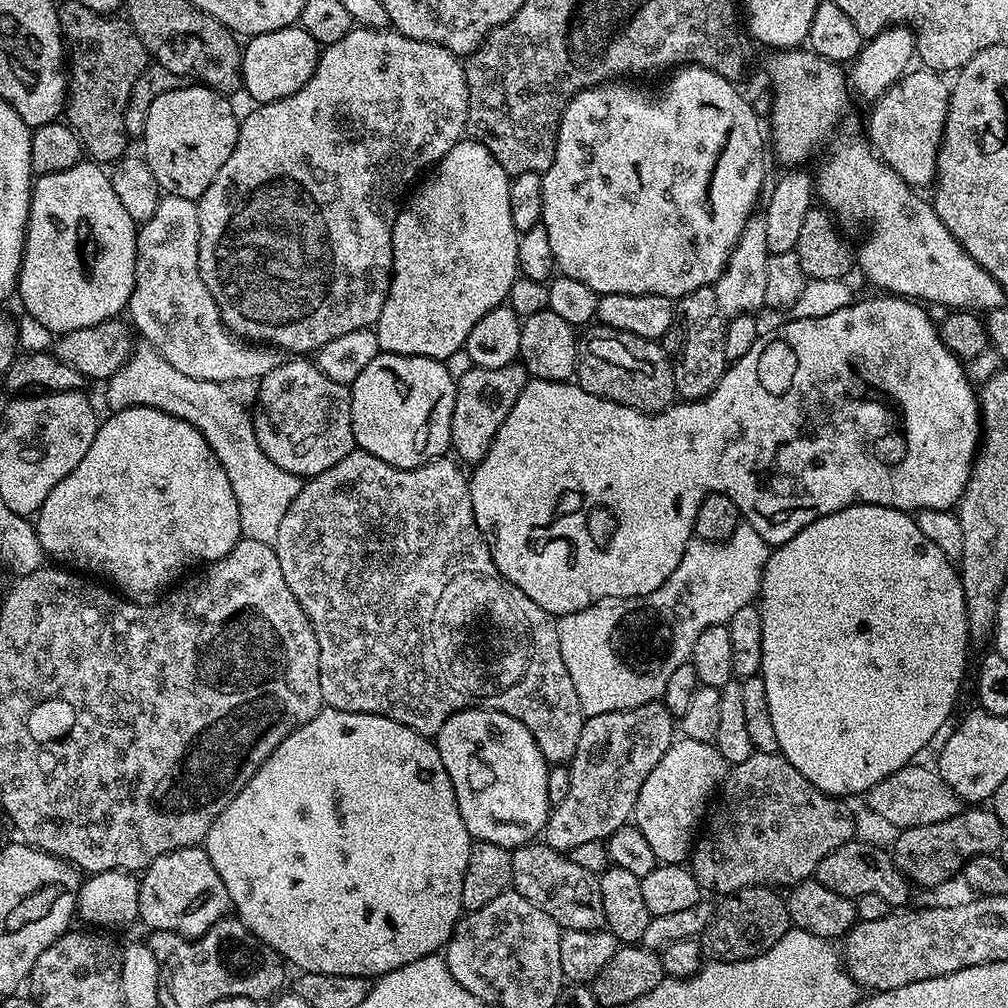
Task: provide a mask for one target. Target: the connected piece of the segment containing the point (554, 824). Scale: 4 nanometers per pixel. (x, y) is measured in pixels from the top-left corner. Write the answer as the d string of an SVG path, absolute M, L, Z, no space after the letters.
M660 700L630 710L587 717L582 726L582 734L578 738L578 746L568 764L570 794L566 794L566 798L562 798L562 802L549 811L548 821L544 823L542 833L543 843L549 844L556 852L567 854L581 842L607 841L608 836L614 834L614 830L633 819L642 782L650 778L650 770L654 770L654 766L662 762L662 754L666 754L673 742L674 718L668 707Z

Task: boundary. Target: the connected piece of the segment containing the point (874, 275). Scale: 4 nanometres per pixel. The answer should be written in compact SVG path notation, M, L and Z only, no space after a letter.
M863 135L860 136L844 136L841 140L834 141L828 148L828 157L820 164L820 173L817 174L816 172L814 176L815 195L823 207L839 217L841 221L844 219L848 224L868 224L868 237L861 242L860 252L858 248L854 256L854 264L858 272L860 268L861 274L881 293L901 296L912 302L942 303L943 306L951 310L971 310L977 314L987 314L993 312L995 308L1005 307L1006 293L998 286L998 282L994 282L994 278L990 278L990 274L986 274L986 270L982 270L982 266L978 266L978 262L974 262L974 258L970 258L970 254L966 254L962 250L962 246L956 241L954 236L942 226L942 222L938 218L936 210L932 207L931 203L927 199L923 200L916 193L919 191L913 190L893 168L889 167L884 160L876 155L871 143Z

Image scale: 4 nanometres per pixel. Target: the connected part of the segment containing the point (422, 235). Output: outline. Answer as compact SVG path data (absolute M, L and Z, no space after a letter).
M462 138L440 159L440 163L431 169L430 175L432 177L416 193L413 191L407 197L408 205L406 205L406 200L403 207L396 213L392 231L392 281L388 287L386 302L382 306L382 314L378 314L374 325L381 352L397 352L403 356L422 355L426 346L427 332L456 332L458 330L459 300L472 300L472 296L501 296L504 301L507 301L510 286L514 286L514 282L518 279L516 267L518 233L514 226L514 218L510 218L510 177L506 170L502 170L494 154L490 154L490 150L486 150L486 146L482 146L477 140Z

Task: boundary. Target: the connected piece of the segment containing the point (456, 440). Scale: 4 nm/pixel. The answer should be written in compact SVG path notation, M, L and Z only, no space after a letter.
M513 362L500 366L498 369L473 366L470 374L462 374L462 378L456 381L454 414L450 422L450 434L452 435L450 448L453 453L457 452L455 455L465 465L479 464L481 458L490 450L490 442L494 442L494 434L498 434L502 422L506 422L506 414L514 410L518 402L518 394L522 394L528 379L529 374L523 364Z

